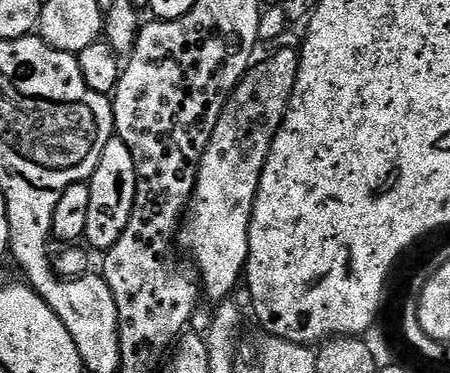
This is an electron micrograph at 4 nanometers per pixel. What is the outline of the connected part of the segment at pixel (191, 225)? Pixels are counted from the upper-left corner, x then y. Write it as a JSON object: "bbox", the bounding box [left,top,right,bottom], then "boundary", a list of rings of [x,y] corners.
{"bbox":[177,47,299,301],"boundary":[[[290,47],[275,53],[271,59],[263,63],[255,62],[246,76],[238,83],[238,87],[230,94],[220,117],[216,121],[216,129],[212,129],[212,137],[208,141],[208,149],[204,149],[204,157],[200,161],[198,180],[194,186],[194,195],[186,209],[180,224],[177,242],[186,251],[194,251],[194,263],[198,266],[200,287],[213,301],[225,300],[234,286],[244,279],[246,262],[248,261],[248,233],[250,218],[254,208],[254,198],[258,196],[260,177],[264,173],[264,165],[268,161],[268,153],[272,149],[272,141],[286,116],[290,104],[290,95],[294,92],[298,76],[299,52]]]}

